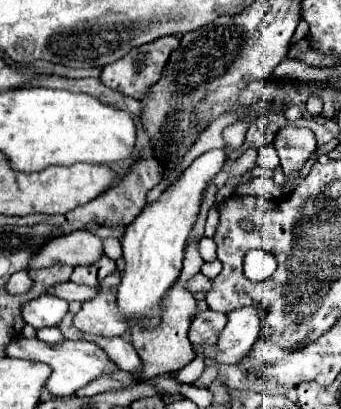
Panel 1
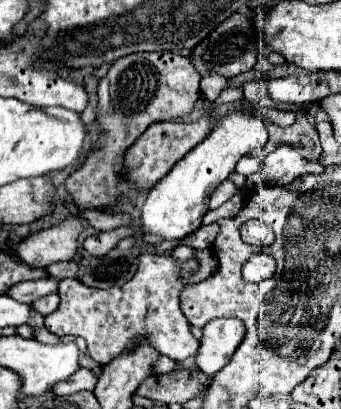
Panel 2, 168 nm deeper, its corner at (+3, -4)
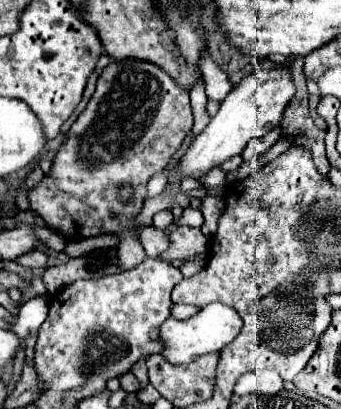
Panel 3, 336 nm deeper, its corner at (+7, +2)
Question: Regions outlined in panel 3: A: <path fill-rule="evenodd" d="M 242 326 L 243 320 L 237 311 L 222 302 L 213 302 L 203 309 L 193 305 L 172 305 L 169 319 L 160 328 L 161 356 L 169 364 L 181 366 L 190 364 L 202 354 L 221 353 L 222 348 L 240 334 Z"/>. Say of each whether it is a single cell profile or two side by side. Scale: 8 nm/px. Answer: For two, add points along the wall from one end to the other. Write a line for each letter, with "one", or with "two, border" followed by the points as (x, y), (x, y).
A: two, border (200, 310), (184, 319), (170, 316)

